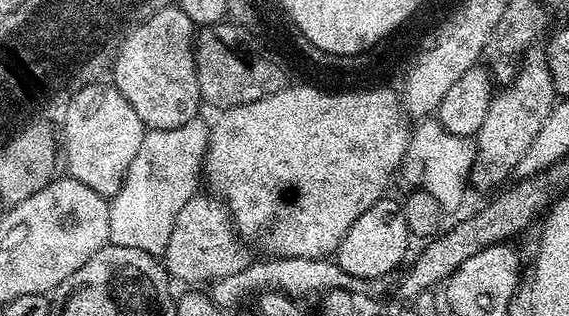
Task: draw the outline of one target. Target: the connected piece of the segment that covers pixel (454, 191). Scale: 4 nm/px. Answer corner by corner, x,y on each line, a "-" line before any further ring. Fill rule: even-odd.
431,116
426,120
418,123
419,127
411,130
411,139
407,145
407,151
403,157
401,167
401,178
408,182
408,187
418,188
429,192
429,196
433,196
433,200
437,200
437,204
443,206
444,211
451,212
455,210
463,202
463,189
468,189
469,179
471,176
471,165
475,159
475,147
471,138
462,138
445,129
439,123
438,117

